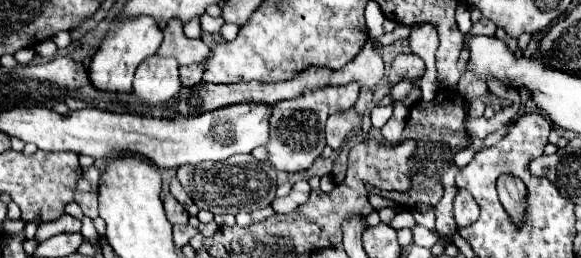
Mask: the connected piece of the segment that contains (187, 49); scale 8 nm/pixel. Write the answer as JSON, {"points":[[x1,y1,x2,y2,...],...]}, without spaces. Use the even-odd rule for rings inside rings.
{"points":[[175,18,163,28,163,44,159,46,159,56,173,56,179,60,181,66,185,64,201,64,209,54,211,48,201,38,187,38,183,34,183,22]]}

